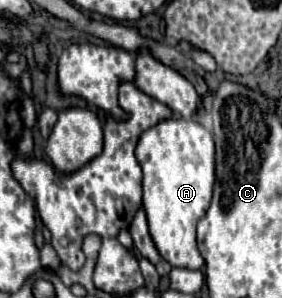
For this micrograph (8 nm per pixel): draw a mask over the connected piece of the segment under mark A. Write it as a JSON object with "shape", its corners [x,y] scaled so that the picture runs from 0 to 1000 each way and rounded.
{"shape":[[[574,403],[567,416],[511,443],[511,456],[496,456],[482,530],[496,537],[511,584],[504,685],[525,725],[532,792],[567,859],[596,872],[603,893],[645,893],[681,906],[723,899],[723,866],[695,819],[695,752],[745,691],[766,604],[766,510],[752,443],[695,403]]]}

